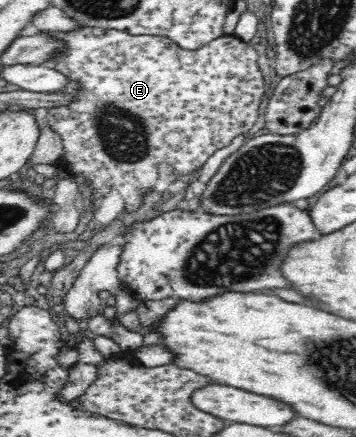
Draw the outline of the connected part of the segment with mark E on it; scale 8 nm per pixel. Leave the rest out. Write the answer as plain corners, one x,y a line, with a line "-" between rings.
84,26
84,30
78,32
51,35
66,41
69,51
64,56
57,57
56,60
52,60
50,64
46,65
68,75
70,80
80,83
80,88
76,91
77,101
72,106
50,108
47,120
50,127
62,136
64,155
62,155
61,164
59,165
64,165
64,170
72,174
72,177
82,175
88,183
86,185
92,189
94,207
97,206
99,199
105,196
112,186
116,186
116,190
124,198
125,211
136,211
142,205
142,197
157,183
159,179
158,165
160,163
168,163
180,175
189,176
189,174
199,171
210,155
216,153
216,150
230,145
232,139
236,139
238,135
247,133
252,129
256,119
258,119
260,103
262,103
264,95
267,95
266,82
264,82
264,77
262,77
260,67
258,67
256,49
249,42
235,35
221,36
219,39
214,39
211,43
195,51
184,50
169,38
158,35
129,35
128,32
86,26

